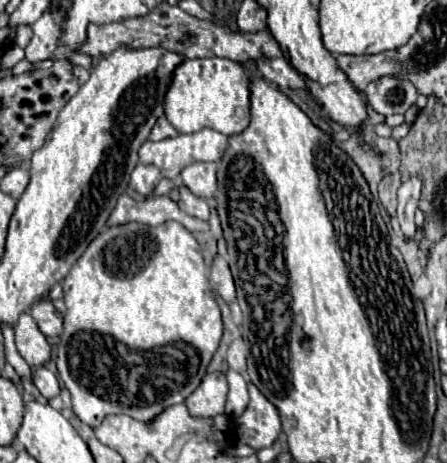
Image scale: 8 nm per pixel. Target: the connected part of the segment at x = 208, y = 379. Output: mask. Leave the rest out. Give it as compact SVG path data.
M211 372L207 374L201 384L191 392L185 400L191 416L199 418L211 418L217 414L223 414L225 400L227 400L227 378L223 372Z

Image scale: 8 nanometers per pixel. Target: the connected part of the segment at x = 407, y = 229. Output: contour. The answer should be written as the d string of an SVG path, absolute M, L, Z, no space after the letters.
M417 176L403 182L399 192L397 192L397 198L399 198L397 218L399 218L401 232L405 234L405 238L415 238L415 232L417 232L413 216L415 216L415 210L417 210L419 194L421 194L421 180Z

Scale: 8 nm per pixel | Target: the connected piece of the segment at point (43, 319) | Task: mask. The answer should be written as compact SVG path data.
M41 300L31 308L31 316L45 336L59 336L63 330L63 316L49 300Z

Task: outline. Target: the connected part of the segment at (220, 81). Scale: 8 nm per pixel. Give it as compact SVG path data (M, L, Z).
M229 58L183 60L165 94L165 116L181 134L201 128L213 128L225 136L239 134L249 126L249 76L239 62Z

